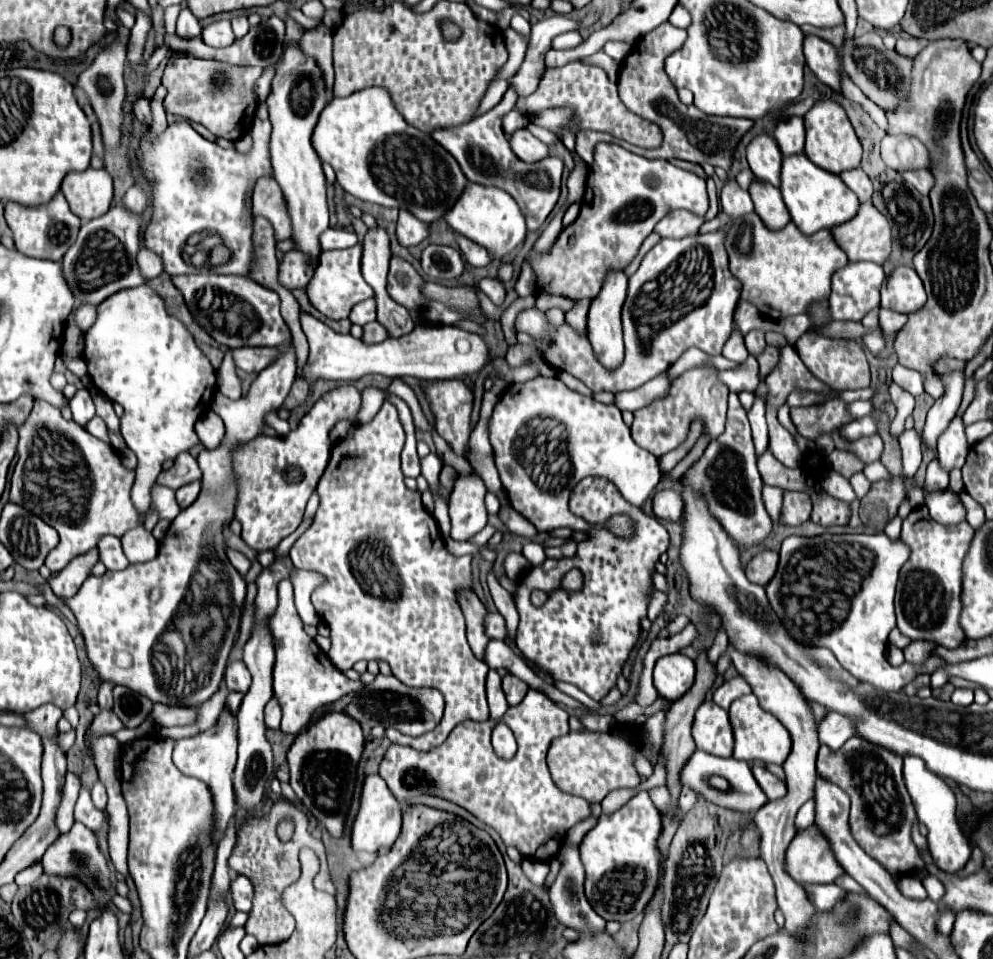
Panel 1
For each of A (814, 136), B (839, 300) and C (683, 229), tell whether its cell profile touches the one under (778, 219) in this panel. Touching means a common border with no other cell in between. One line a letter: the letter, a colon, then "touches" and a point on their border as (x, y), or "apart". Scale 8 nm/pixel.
A: apart
B: apart
C: apart

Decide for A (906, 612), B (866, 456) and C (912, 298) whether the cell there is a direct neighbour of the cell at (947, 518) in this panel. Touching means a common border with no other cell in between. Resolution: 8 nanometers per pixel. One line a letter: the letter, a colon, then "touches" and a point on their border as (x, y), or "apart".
A: touches (939, 522)
B: apart
C: apart

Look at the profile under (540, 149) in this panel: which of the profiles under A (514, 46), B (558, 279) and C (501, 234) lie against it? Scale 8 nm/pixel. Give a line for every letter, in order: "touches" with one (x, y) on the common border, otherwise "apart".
A: apart
B: apart
C: apart

